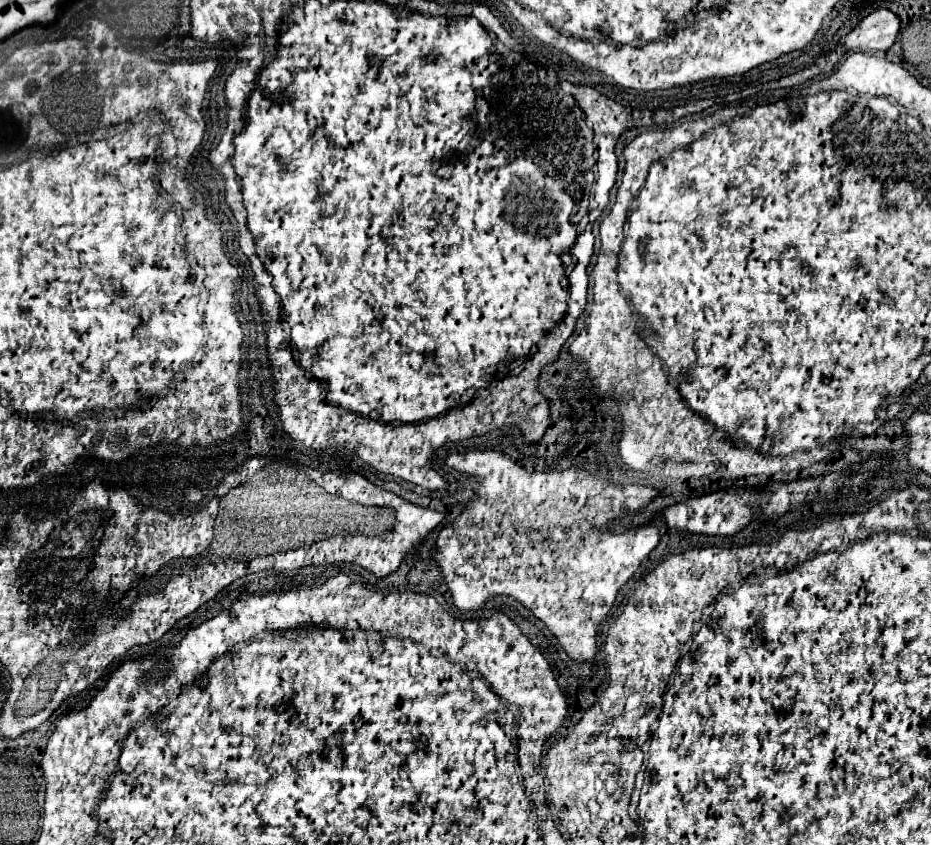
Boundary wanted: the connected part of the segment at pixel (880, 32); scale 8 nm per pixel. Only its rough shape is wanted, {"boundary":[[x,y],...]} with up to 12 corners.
{"boundary":[[880,8],[842,38],[848,52],[886,52],[900,18]]}

